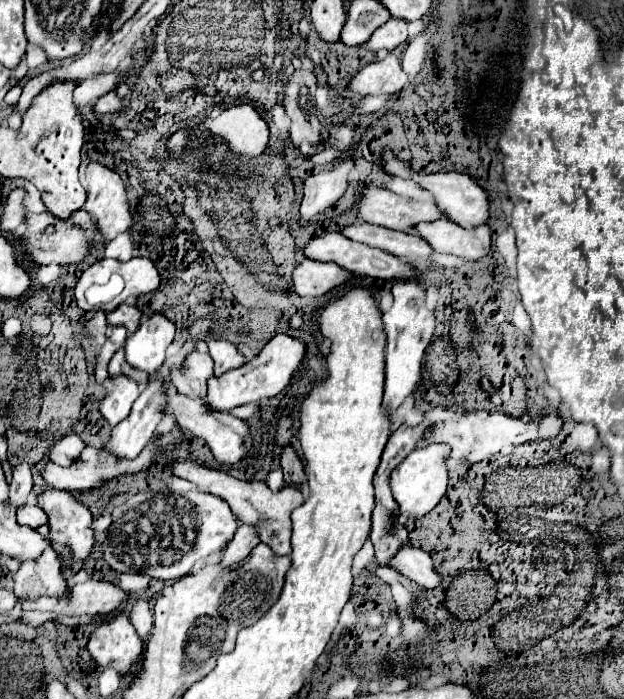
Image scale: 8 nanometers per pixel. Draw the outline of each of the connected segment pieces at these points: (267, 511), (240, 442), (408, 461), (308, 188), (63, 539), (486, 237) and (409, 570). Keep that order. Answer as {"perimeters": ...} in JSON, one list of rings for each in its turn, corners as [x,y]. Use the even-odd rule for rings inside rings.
{"perimeters":[[[[193,461],[173,463],[173,473],[177,477],[193,481],[193,483],[201,485],[205,491],[225,499],[229,503],[231,511],[241,519],[241,523],[245,523],[249,527],[255,527],[261,543],[269,545],[275,553],[279,553],[279,555],[289,555],[291,553],[291,533],[293,533],[291,511],[299,505],[303,505],[303,501],[305,501],[305,497],[301,495],[301,491],[297,487],[287,485],[279,491],[271,491],[265,481],[241,481],[241,479],[235,479],[235,477],[223,473],[223,471],[197,465]]],[[[171,389],[169,391],[169,405],[167,405],[165,413],[173,413],[177,417],[177,423],[185,431],[193,433],[195,437],[205,439],[211,447],[213,457],[219,463],[227,463],[227,465],[239,463],[241,459],[249,457],[253,451],[253,439],[251,439],[249,425],[243,419],[231,415],[229,411],[209,411],[209,407],[205,407],[205,399],[187,399],[187,397],[179,395],[175,389]]],[[[429,443],[423,449],[411,451],[391,473],[391,487],[393,487],[393,497],[399,503],[401,515],[409,517],[421,517],[429,513],[439,499],[447,491],[447,481],[449,481],[449,447],[445,443]]],[[[353,161],[339,165],[333,171],[311,175],[305,181],[305,197],[301,201],[301,217],[313,219],[331,209],[347,189],[347,173]]],[[[45,489],[45,491],[39,493],[37,505],[49,517],[49,527],[51,527],[49,539],[53,541],[53,549],[59,553],[61,559],[71,559],[73,561],[73,567],[71,567],[71,563],[63,563],[65,579],[69,579],[81,567],[79,561],[85,561],[87,555],[93,549],[93,529],[91,529],[93,515],[91,515],[89,507],[85,507],[83,501],[77,499],[75,495],[69,495],[69,491],[49,491],[49,489]]],[[[433,221],[419,223],[417,233],[429,241],[429,245],[441,253],[451,253],[463,259],[483,259],[491,251],[491,227],[481,225],[477,229],[463,229],[457,223]]],[[[409,545],[395,555],[391,567],[425,589],[435,589],[443,583],[443,575],[433,567],[431,555]]]]}

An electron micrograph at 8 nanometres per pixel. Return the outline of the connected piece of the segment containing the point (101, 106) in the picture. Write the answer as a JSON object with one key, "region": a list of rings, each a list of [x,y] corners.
{"region":[[[111,89],[109,93],[105,93],[103,97],[99,97],[99,101],[93,107],[95,115],[105,115],[105,113],[119,113],[123,111],[123,99],[119,99],[117,89]]]}

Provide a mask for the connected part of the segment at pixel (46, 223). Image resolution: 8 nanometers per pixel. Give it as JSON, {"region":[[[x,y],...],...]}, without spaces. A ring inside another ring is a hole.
{"region":[[[77,209],[69,219],[57,219],[55,215],[49,215],[49,211],[33,213],[27,215],[27,227],[27,233],[21,235],[21,241],[25,245],[23,253],[37,265],[79,263],[89,255],[91,245],[97,237],[97,227],[93,227],[93,219],[89,219],[89,213],[85,209]]]}

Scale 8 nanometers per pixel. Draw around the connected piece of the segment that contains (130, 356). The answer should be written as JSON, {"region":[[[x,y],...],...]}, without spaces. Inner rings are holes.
{"region":[[[161,313],[145,319],[135,333],[127,337],[127,363],[153,375],[165,361],[165,351],[175,337],[175,325]]]}

